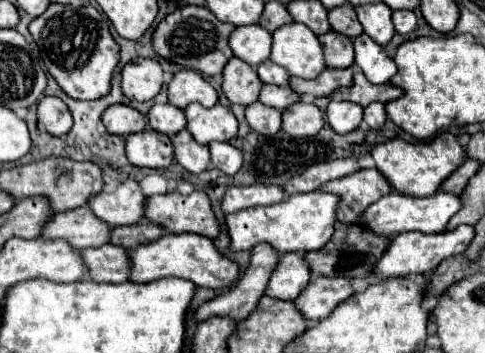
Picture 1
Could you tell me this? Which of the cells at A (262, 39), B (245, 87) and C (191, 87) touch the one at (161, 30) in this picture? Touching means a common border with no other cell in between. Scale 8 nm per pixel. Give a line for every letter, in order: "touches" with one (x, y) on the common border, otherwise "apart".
A: touches (228, 43)
B: touches (225, 64)
C: touches (195, 71)

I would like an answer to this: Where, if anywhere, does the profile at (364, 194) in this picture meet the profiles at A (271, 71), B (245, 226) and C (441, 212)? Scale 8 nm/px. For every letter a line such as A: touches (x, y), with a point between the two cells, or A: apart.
A: apart
B: touches (340, 201)
C: touches (373, 203)

